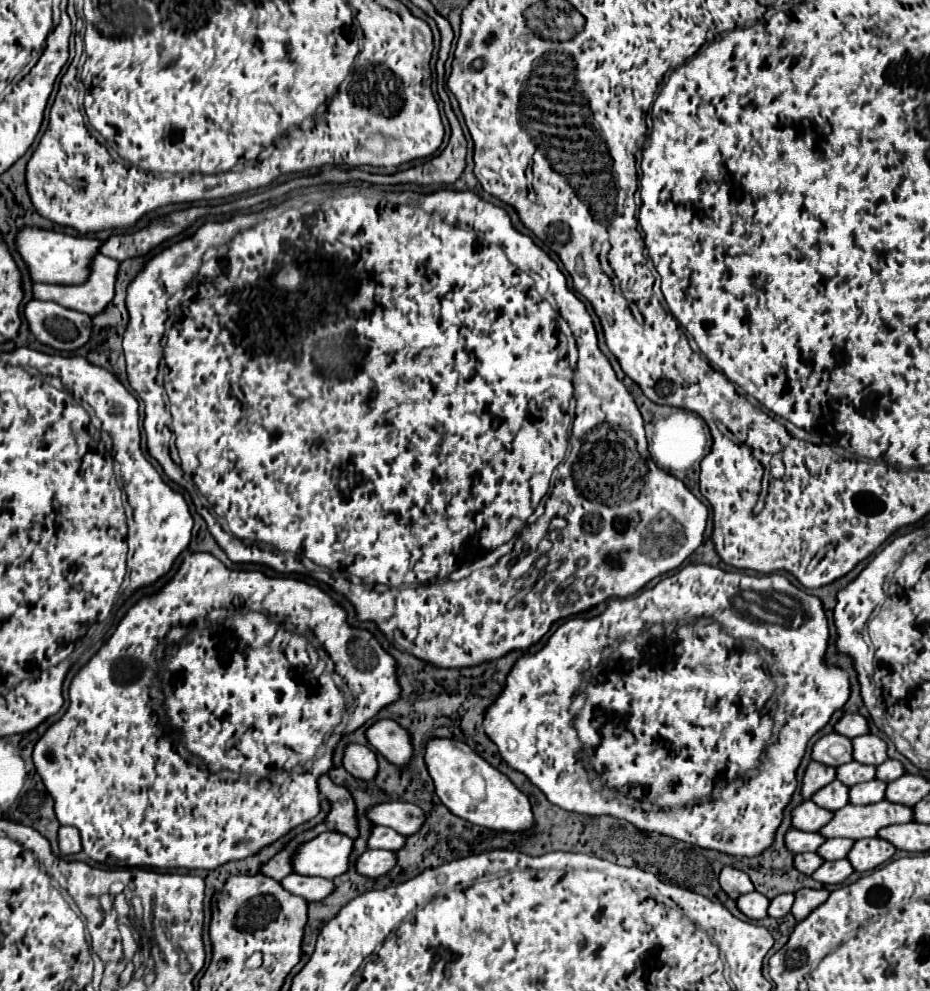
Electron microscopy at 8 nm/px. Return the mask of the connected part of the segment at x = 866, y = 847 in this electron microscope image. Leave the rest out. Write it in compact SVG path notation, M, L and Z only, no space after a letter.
M877 836L877 838L865 838L861 842L855 842L855 846L847 858L857 872L867 872L867 870L873 870L873 868L881 866L883 862L891 860L891 856L895 852L897 852L897 848L891 842Z

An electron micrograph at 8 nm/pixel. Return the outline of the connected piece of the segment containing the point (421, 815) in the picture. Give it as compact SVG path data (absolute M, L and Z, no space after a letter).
M385 802L369 810L369 820L379 826L389 826L403 836L411 836L425 824L425 812L411 802Z

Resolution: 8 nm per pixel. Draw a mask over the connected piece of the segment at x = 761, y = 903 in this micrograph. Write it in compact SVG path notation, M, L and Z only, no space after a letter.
M749 892L749 894L745 894L745 896L741 896L741 898L737 900L739 910L741 910L747 918L753 918L753 920L765 918L769 904L771 904L771 902L769 902L763 894L759 894L759 892Z

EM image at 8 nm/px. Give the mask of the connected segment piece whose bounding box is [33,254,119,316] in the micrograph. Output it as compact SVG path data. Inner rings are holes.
M97 254L93 260L93 274L89 282L77 286L57 286L57 284L35 284L33 294L37 300L57 302L69 310L85 312L97 316L105 312L115 296L115 282L119 274L119 262Z

